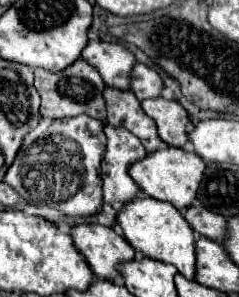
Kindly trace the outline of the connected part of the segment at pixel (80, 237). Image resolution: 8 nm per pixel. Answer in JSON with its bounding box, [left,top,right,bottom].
[72,224,136,280]

